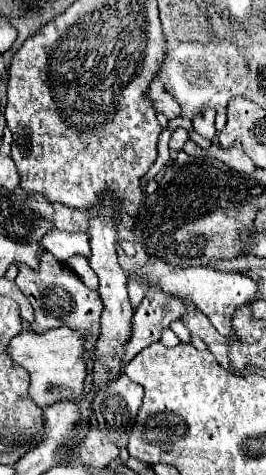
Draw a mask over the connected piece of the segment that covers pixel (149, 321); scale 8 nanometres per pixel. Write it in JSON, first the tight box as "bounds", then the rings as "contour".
{"bounds":[120,287,194,365],"contour":[[[148,287],[142,303],[134,311],[132,317],[132,333],[130,339],[124,343],[124,353],[120,357],[122,365],[132,361],[140,349],[156,343],[164,329],[176,319],[180,319],[194,303],[186,303],[178,295],[168,295],[160,287]]]}

